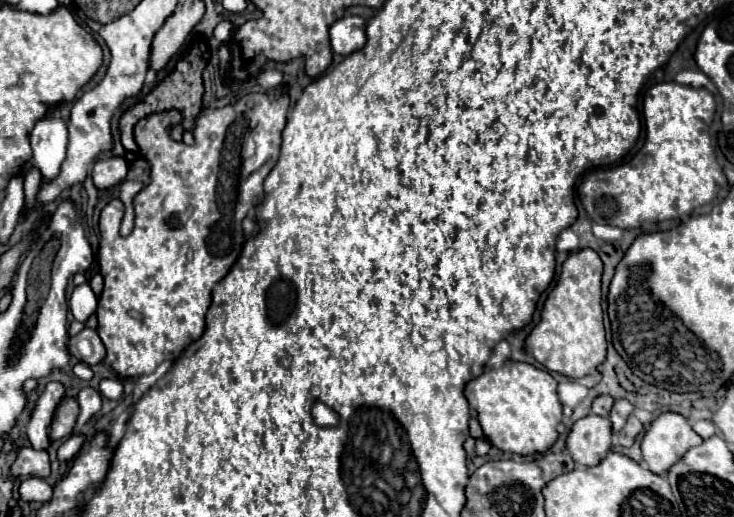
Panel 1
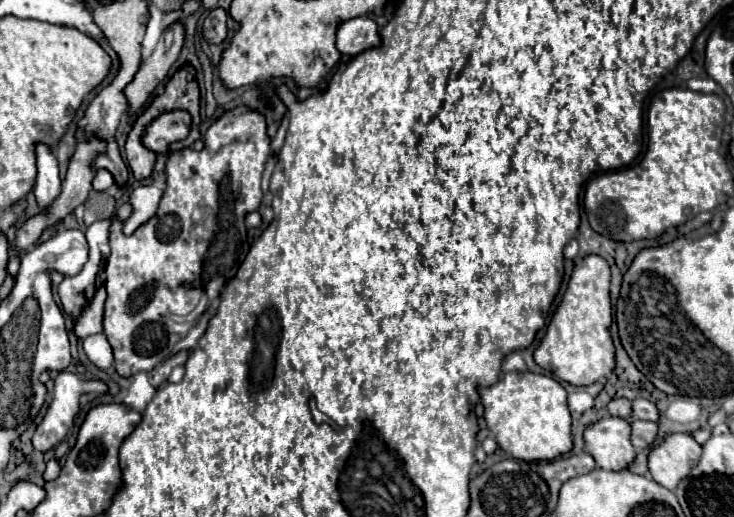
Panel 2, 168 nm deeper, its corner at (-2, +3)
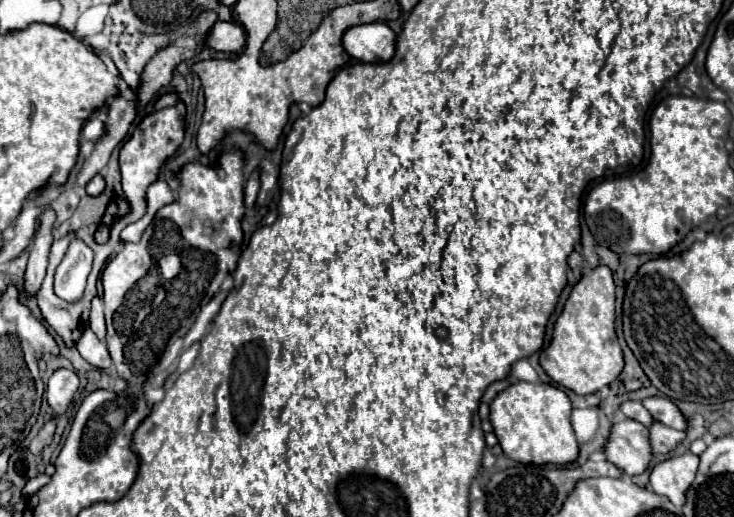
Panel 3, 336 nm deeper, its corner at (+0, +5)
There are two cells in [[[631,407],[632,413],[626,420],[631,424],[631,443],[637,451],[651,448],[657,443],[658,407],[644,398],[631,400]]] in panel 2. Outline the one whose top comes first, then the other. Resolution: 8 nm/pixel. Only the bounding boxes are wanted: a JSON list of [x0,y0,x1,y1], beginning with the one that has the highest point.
[[626,399,660,424],[630,420,658,450]]

